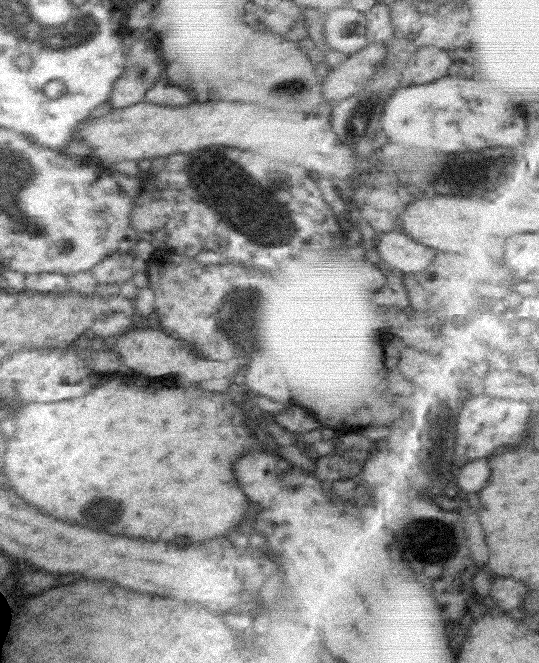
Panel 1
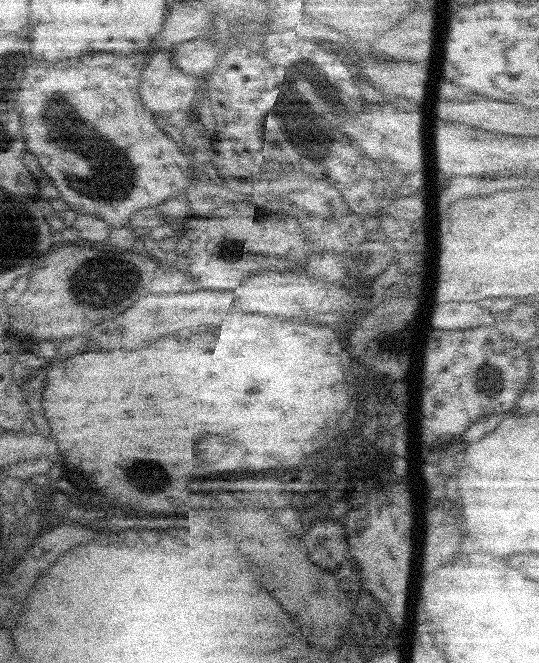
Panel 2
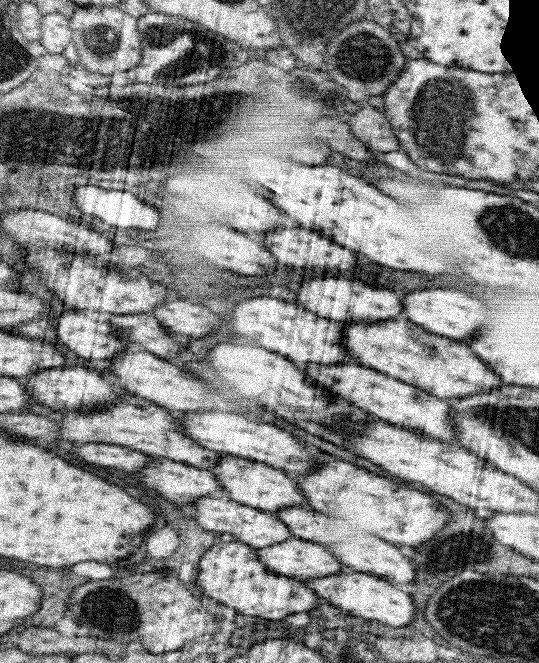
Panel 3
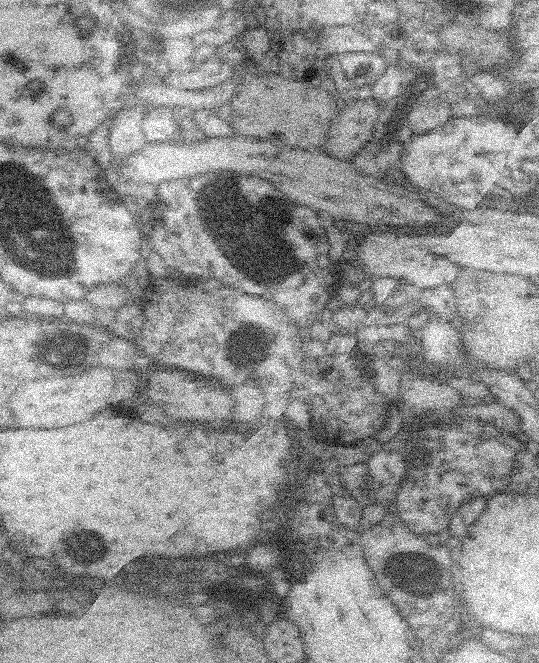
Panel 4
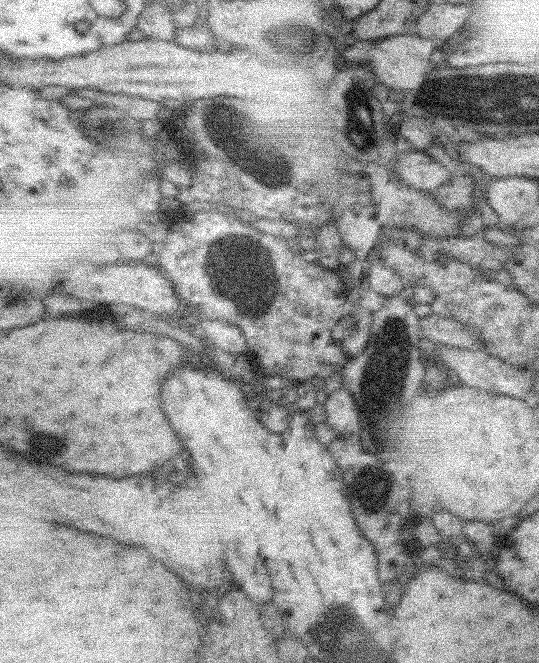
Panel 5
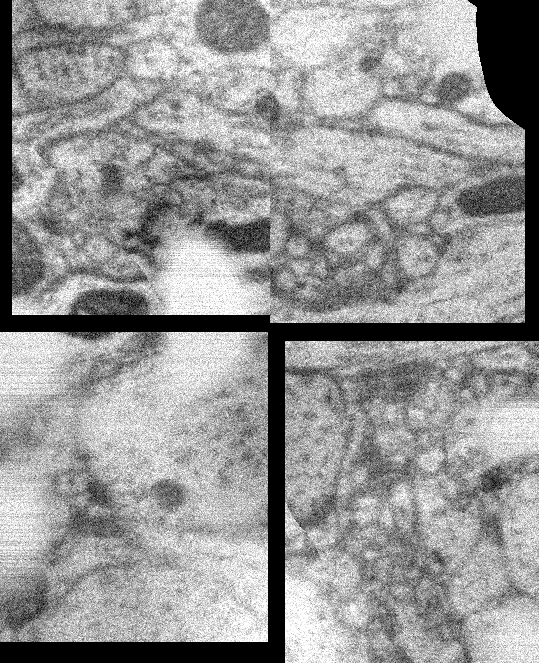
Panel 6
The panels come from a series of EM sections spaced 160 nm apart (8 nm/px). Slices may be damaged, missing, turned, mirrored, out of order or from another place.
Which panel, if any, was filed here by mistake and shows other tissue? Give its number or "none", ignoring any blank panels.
3

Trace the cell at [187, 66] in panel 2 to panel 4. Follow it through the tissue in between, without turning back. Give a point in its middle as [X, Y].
[158, 126]

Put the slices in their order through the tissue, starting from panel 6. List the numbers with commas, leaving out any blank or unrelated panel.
6, 2, 4, 1, 5

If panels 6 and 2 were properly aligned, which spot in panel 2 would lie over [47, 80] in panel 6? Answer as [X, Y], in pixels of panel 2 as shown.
[58, 74]

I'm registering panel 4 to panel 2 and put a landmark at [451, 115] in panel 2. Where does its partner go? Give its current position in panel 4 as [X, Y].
[431, 226]

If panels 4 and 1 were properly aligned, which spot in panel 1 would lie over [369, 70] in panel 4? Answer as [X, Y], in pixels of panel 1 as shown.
[357, 28]

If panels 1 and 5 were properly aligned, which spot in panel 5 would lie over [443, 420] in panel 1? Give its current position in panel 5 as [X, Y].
[402, 360]

